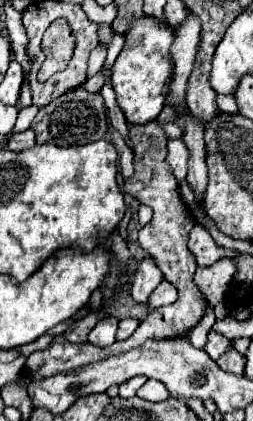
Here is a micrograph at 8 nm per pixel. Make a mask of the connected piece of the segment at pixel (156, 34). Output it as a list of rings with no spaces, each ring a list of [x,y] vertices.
[[[140,18],[132,24],[132,30],[126,32],[126,44],[120,56],[112,66],[112,86],[116,92],[116,102],[126,116],[128,124],[148,124],[158,118],[164,108],[168,96],[168,82],[172,76],[172,58],[170,58],[170,44],[172,44],[172,30],[156,22],[154,18]]]

